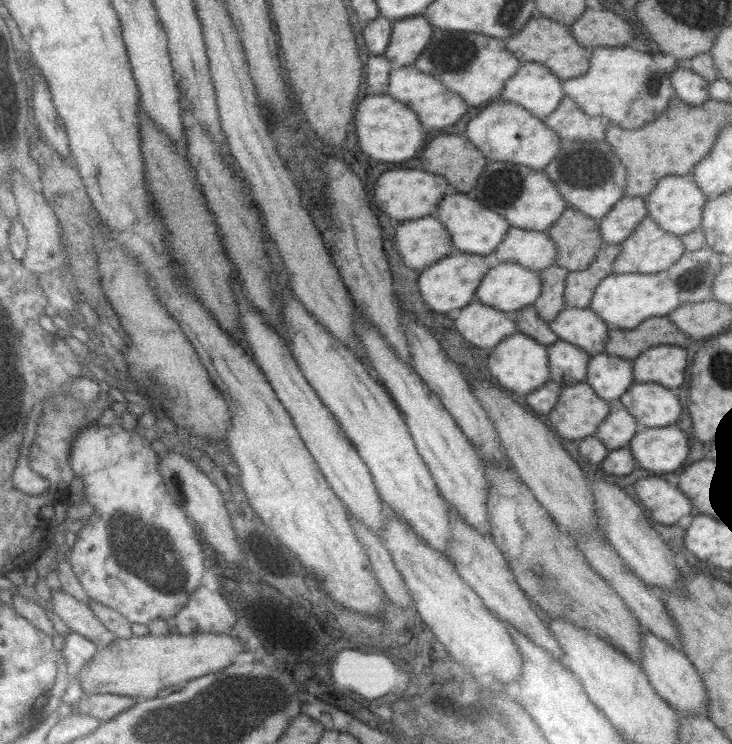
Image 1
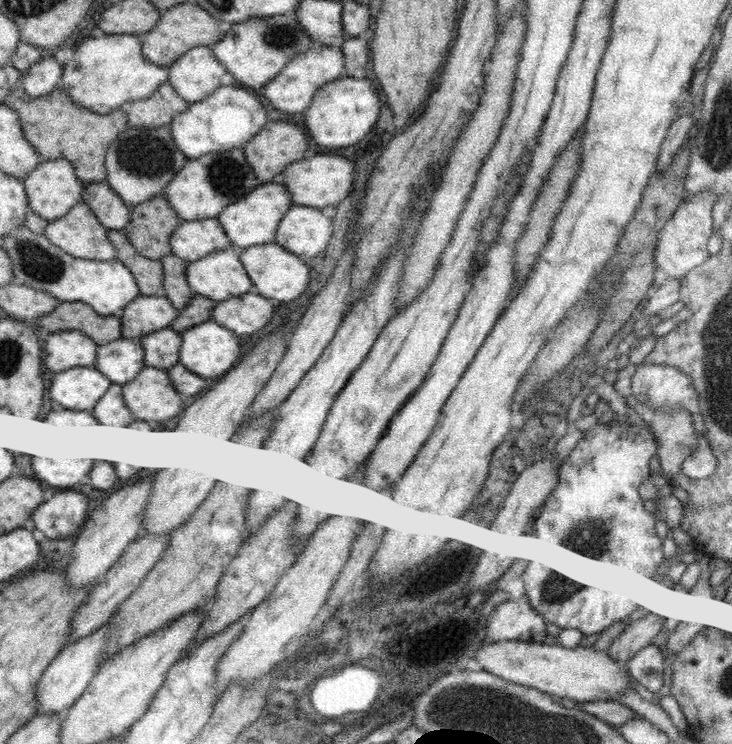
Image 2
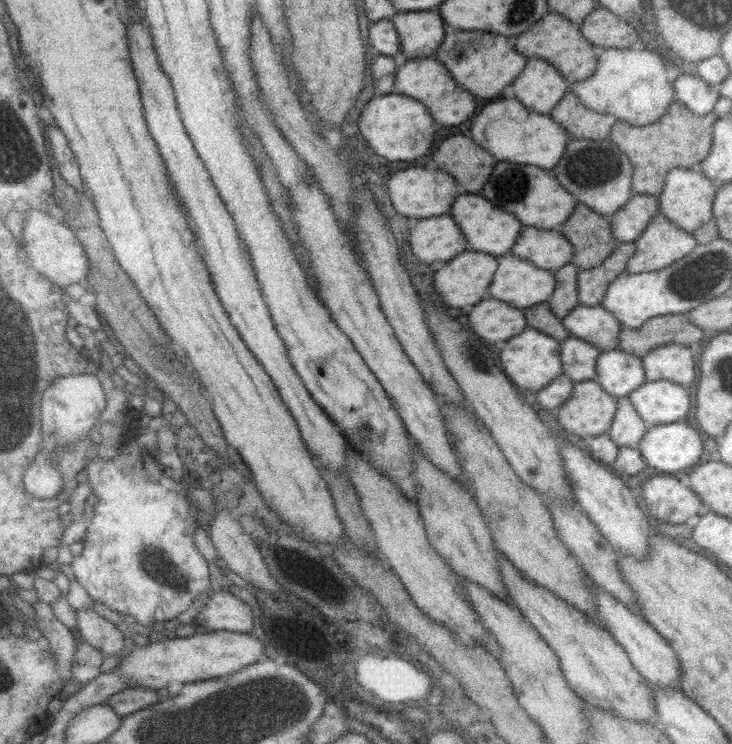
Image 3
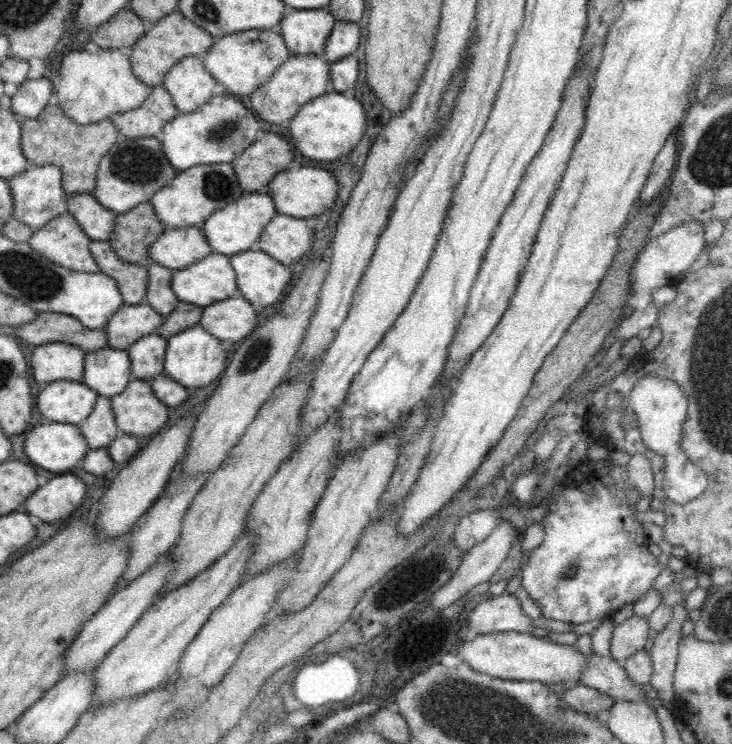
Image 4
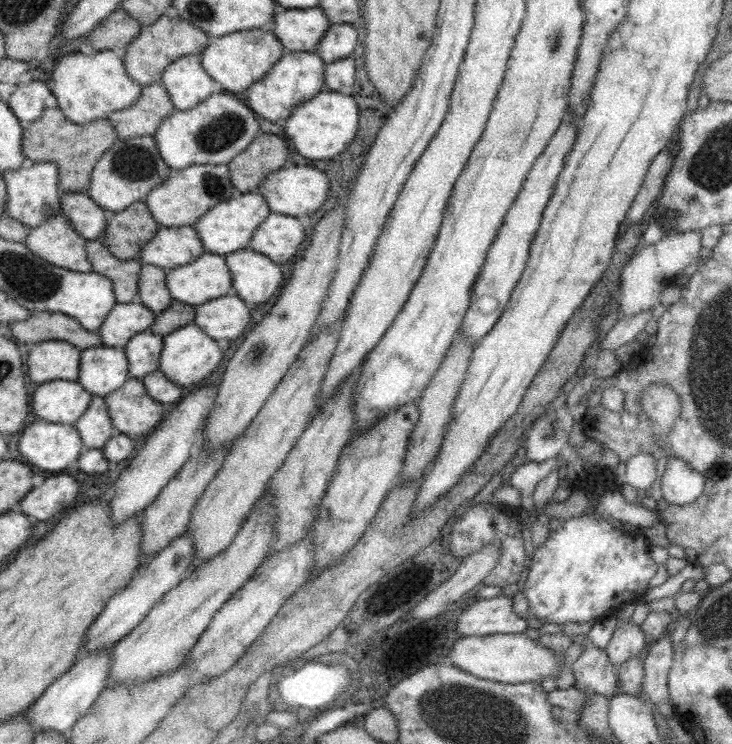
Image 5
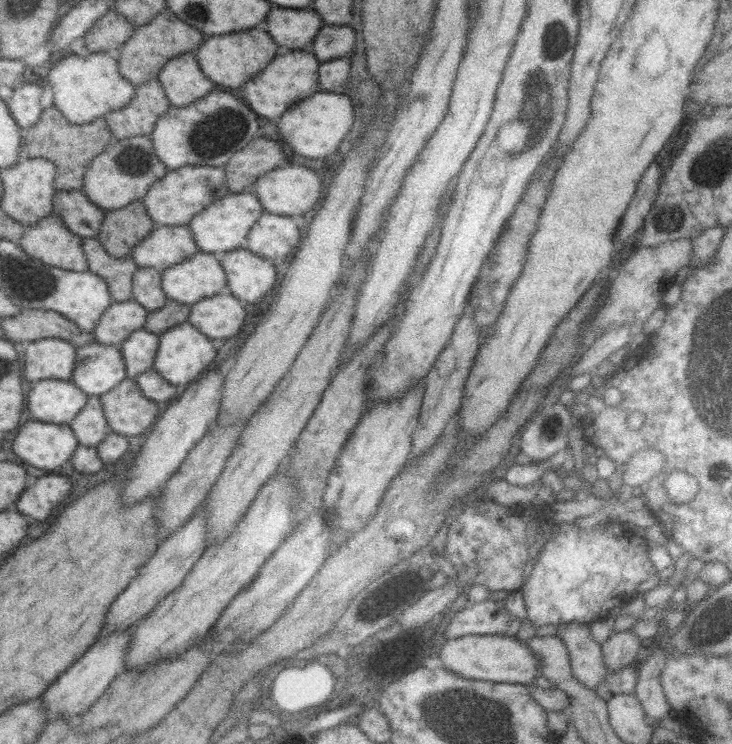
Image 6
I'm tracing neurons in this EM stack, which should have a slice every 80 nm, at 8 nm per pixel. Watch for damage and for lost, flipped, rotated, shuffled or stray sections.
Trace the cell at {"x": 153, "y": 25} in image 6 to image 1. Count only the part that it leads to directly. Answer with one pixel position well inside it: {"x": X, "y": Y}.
{"x": 543, "y": 41}

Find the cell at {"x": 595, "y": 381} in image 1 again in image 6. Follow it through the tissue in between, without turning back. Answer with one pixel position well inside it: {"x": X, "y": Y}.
{"x": 99, "y": 368}

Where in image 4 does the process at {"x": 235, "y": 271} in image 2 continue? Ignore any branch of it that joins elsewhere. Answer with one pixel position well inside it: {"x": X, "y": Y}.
{"x": 214, "y": 280}

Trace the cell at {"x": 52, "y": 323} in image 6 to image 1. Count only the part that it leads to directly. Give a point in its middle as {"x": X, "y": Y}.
{"x": 655, "y": 331}

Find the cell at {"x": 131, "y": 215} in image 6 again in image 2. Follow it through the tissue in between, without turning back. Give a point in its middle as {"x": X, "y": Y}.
{"x": 151, "y": 224}

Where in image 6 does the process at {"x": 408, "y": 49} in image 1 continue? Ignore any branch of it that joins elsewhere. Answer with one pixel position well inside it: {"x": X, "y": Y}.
{"x": 293, "y": 30}

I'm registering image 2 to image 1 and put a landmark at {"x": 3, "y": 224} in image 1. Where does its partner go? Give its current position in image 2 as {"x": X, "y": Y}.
{"x": 729, "y": 220}

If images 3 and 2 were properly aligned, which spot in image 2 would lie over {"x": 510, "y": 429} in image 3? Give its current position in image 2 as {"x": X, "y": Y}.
{"x": 225, "y": 413}

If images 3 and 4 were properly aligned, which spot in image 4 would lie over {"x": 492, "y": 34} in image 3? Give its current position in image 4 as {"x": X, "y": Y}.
{"x": 239, "y": 34}

